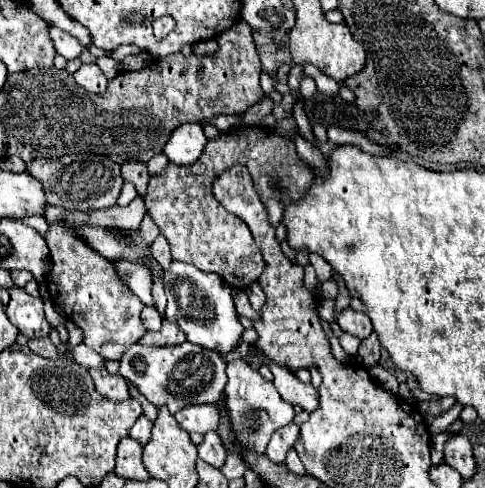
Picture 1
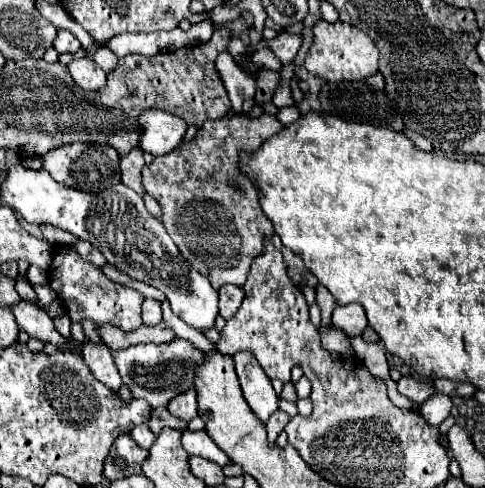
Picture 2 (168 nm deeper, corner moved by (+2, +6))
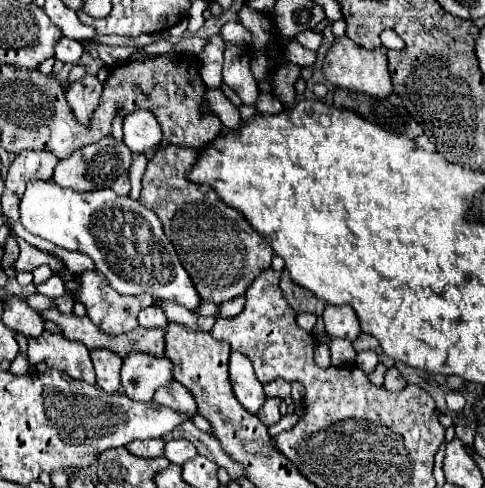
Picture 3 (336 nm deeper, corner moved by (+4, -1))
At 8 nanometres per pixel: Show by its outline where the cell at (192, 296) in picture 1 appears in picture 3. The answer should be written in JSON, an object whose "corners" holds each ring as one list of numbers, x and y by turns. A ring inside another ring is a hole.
{"corners":[[30,182,20,202,20,222,24,228,60,248,76,250,90,256,96,268,106,276,110,286,120,294,150,294,154,298,176,302,188,310,194,310,200,304,200,296,178,260,178,254,162,230,162,222,156,212,148,210,138,200,130,196,116,196,110,188,94,192,76,192,70,188,60,188,54,182]]}

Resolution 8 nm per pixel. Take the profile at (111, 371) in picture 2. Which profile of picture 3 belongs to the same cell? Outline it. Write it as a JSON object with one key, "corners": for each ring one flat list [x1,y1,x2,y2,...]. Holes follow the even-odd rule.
{"corners":[[92,350,90,358,92,358,94,368,96,368,96,384,104,392,118,392,122,358,110,350]]}

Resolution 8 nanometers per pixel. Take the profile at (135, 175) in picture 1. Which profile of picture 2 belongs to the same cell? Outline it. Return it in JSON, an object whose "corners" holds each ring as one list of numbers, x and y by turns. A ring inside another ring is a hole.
{"corners":[[134,149,128,155,122,157,120,161,120,171,122,171,122,183,128,185,130,189,134,189,140,197,144,197,144,187,140,181,140,171,144,167,144,159,142,159,142,149]]}

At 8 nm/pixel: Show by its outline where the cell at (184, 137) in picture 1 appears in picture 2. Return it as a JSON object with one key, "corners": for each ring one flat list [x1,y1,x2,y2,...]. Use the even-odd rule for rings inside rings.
{"corners":[[150,109,140,115,142,125,142,137,140,145,144,151,156,155,166,155,180,147,184,135,186,135,186,121,182,121,176,115,164,113,160,109]]}

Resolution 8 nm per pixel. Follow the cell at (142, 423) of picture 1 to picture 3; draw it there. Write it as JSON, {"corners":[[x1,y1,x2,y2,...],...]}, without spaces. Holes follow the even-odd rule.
{"corners":[[150,438,150,440,134,440,126,446,128,452,140,458,156,458,164,452,164,440,162,438]]}

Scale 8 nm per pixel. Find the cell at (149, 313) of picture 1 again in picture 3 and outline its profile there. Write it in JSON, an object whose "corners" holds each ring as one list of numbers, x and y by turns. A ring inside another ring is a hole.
{"corners":[[150,306,150,308,144,308,138,314,138,324,144,326,144,328,166,328,168,326,168,320,166,320,162,308]]}

